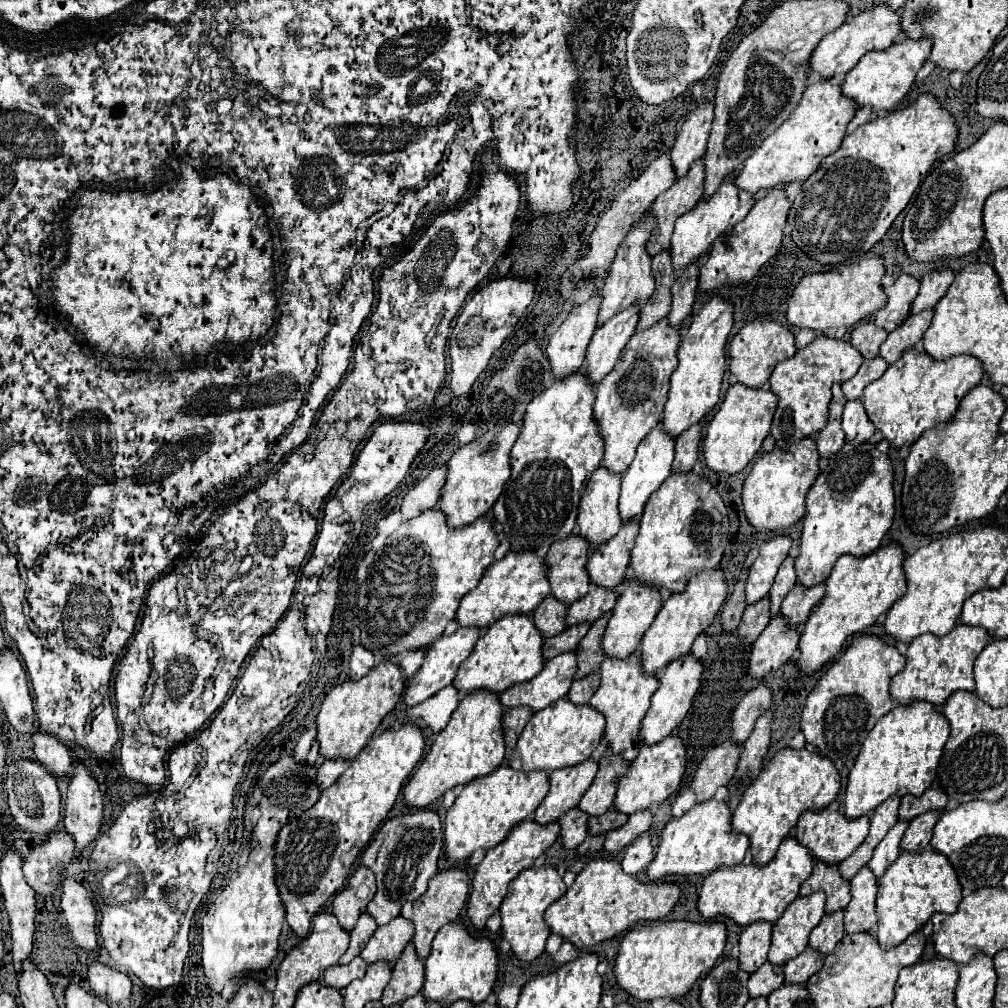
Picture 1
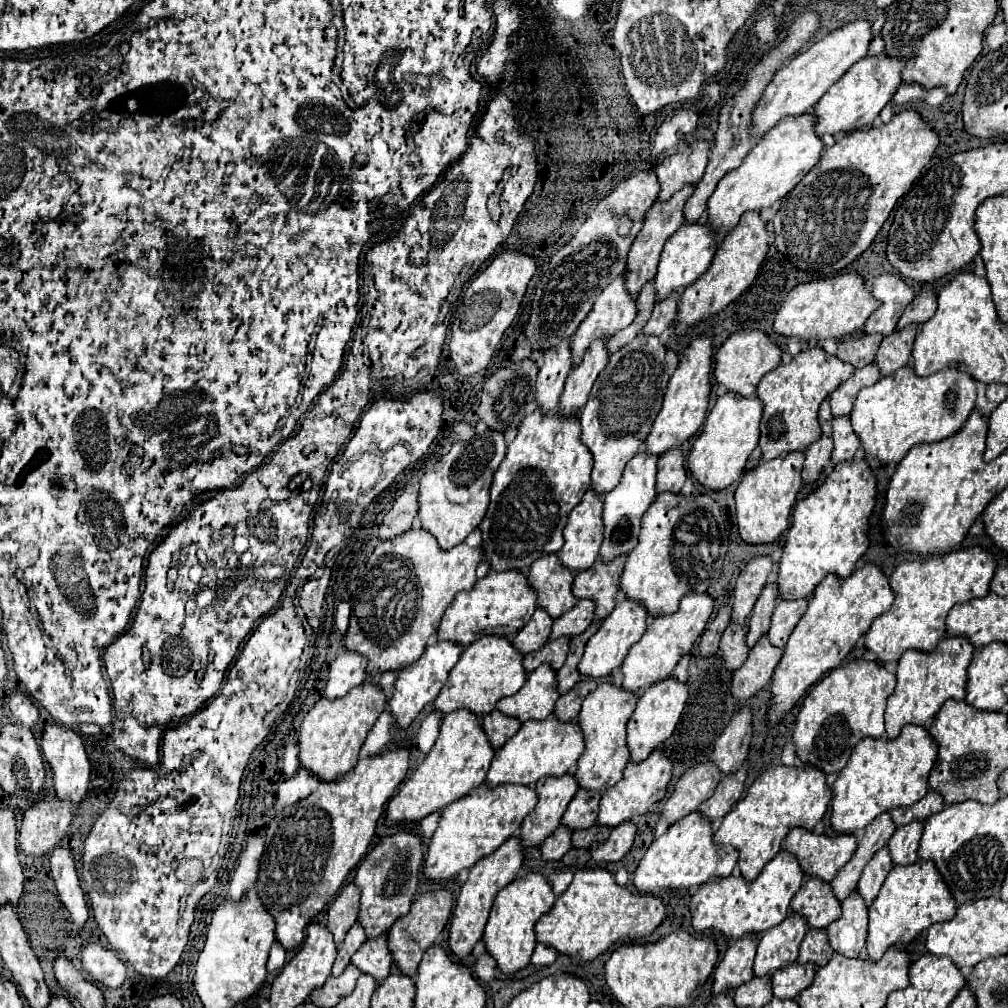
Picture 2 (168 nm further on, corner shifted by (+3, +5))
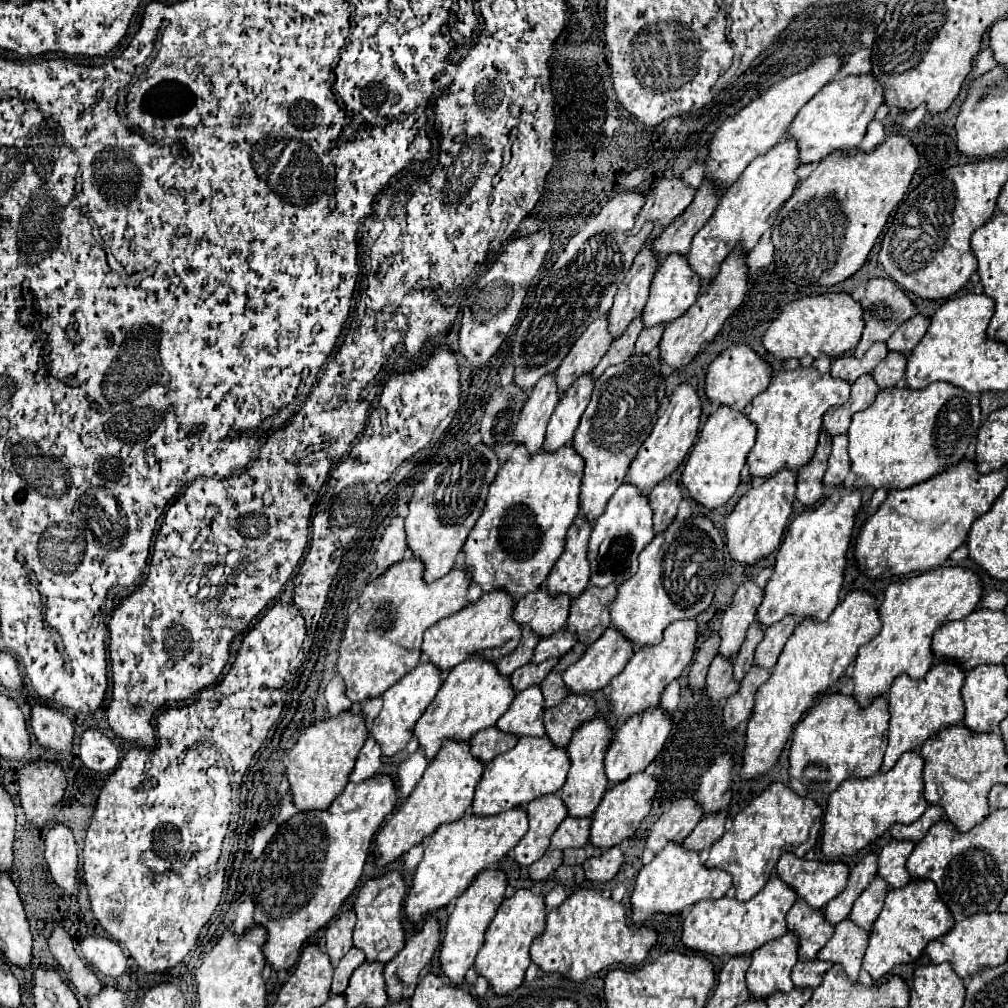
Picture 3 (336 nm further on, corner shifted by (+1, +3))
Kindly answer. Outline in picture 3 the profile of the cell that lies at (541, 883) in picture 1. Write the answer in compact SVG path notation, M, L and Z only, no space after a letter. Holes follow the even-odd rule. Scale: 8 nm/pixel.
M518 889L512 897L504 899L502 905L498 907L496 917L488 925L486 941L474 961L476 971L488 979L496 995L506 995L508 991L522 985L524 973L530 965L530 943L536 935L544 931L546 915L548 913L544 905L544 895L534 893L530 889Z

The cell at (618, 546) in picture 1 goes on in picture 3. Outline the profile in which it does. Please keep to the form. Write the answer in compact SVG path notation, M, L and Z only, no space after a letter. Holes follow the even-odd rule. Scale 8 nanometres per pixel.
M588 585L582 597L574 597L568 617L568 629L578 633L578 639L586 645L594 643L610 627L610 603L618 593L618 585L598 589Z

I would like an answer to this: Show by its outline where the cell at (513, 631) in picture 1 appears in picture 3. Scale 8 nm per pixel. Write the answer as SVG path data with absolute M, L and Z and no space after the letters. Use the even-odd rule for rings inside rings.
M470 657L460 665L456 665L454 669L450 669L442 689L438 691L430 707L424 711L424 715L416 723L414 735L418 737L420 747L424 747L426 757L434 759L444 739L466 741L476 731L496 725L496 721L508 711L514 697L516 693L510 691L510 677L498 673L496 663L480 657Z

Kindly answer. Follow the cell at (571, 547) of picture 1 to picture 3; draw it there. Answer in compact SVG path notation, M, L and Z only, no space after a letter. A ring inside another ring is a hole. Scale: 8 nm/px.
M542 585L538 593L526 593L526 597L516 603L514 621L530 627L542 637L548 637L566 625L568 609L570 597L550 597Z

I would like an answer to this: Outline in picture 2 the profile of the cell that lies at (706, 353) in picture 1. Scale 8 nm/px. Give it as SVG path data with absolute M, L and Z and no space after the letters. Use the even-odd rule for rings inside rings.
M694 337L692 343L684 349L678 369L672 373L664 403L660 413L654 419L652 431L646 439L646 453L648 455L664 455L666 451L680 447L684 441L696 435L700 425L704 423L708 411L708 397L710 397L710 371L712 371L712 345L710 337Z

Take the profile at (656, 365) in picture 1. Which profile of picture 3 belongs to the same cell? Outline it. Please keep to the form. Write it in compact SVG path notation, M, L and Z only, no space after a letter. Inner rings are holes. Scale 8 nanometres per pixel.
M658 353L630 355L624 363L608 367L596 379L592 401L588 403L580 425L574 433L572 445L584 457L584 477L580 507L588 521L596 521L608 499L624 483L628 467L638 449L650 435L666 405L666 383L662 377L662 359Z

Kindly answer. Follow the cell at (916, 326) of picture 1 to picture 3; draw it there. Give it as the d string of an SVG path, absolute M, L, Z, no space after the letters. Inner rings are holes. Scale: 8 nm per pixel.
M888 353L886 359L876 365L876 369L872 371L872 377L880 389L888 389L900 383L900 379L904 377L904 369L906 369L906 355Z

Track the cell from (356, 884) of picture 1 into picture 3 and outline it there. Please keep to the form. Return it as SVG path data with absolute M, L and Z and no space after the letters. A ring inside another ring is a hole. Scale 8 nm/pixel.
M352 907L340 913L338 919L334 919L326 927L326 953L336 963L340 961L346 951L352 947L352 929L356 923L356 913Z

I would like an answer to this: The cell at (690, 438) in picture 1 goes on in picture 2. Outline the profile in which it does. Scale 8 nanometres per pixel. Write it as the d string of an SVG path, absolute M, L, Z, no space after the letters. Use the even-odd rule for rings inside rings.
M674 449L664 453L664 457L658 459L658 475L656 475L656 493L678 493L686 481L686 469L684 469L684 455L682 449Z

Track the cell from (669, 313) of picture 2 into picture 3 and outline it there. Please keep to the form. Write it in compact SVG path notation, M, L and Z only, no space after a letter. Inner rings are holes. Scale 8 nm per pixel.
M656 325L654 329L644 329L636 341L636 353L652 353L660 343L662 333L664 325Z

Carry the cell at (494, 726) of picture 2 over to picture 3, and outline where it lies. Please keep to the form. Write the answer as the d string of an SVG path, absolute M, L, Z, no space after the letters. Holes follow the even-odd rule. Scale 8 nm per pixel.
M490 727L490 729L484 729L482 733L476 733L474 741L470 741L470 747L474 757L488 763L496 755L510 751L516 745L516 741L518 737L514 737L512 733L502 733L498 727Z

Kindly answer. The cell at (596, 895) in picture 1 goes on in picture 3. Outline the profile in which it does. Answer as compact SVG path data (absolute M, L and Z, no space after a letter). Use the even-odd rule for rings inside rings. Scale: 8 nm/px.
M578 889L558 909L548 913L546 929L532 941L530 955L540 969L548 973L558 971L580 983L604 967L640 965L656 939L656 929L630 925L622 903L612 901L612 897L604 897L598 889Z

